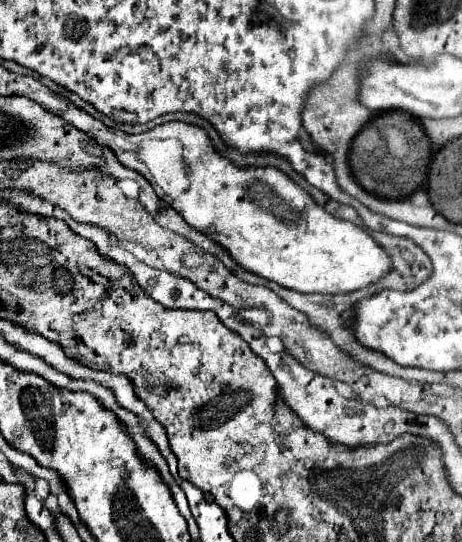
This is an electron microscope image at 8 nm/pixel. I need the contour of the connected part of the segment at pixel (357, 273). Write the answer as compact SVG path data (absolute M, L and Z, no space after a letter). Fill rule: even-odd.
M29 78L29 86L33 92L27 94L27 98L33 98L45 110L65 118L69 124L95 138L95 142L101 146L109 146L123 166L143 174L149 182L151 172L147 166L137 158L135 152L121 150L115 142L115 136L131 144L139 144L151 138L163 140L175 136L183 146L183 162L189 186L173 200L165 194L169 206L177 210L191 228L223 246L229 256L247 272L277 282L283 288L321 294L353 292L377 282L383 278L383 274L387 274L387 258L383 258L383 250L375 246L375 240L365 230L327 214L315 204L315 200L309 198L301 186L297 186L281 170L237 168L213 150L209 136L201 128L185 122L167 122L141 134L111 130L101 120L73 106L71 100L63 94L47 88L43 82Z

